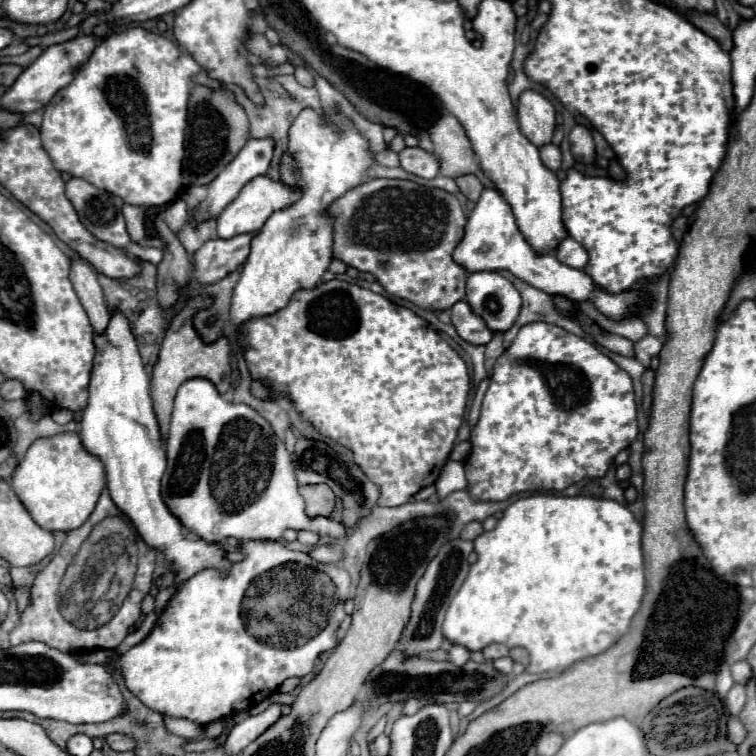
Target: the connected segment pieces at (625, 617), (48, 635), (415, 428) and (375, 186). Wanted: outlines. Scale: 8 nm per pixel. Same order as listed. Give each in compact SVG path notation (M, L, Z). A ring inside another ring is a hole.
M534 493L530 496L523 496L519 501L511 503L503 517L499 519L497 527L493 531L485 531L475 539L475 553L479 555L477 563L471 565L469 575L451 601L451 607L447 611L445 623L443 623L443 635L451 643L459 643L471 651L481 651L487 647L487 643L503 643L507 647L525 647L529 651L529 665L527 673L545 673L545 671L565 671L571 663L579 659L587 659L589 655L603 653L607 647L619 641L621 635L627 633L631 617L637 613L641 605L641 597L645 593L645 575L643 575L643 553L641 553L641 523L633 517L633 513L613 501L613 499L599 499L591 496L568 497L565 495L549 495Z
M103 489L95 511L89 515L89 519L75 531L67 533L67 539L63 543L63 547L59 549L59 553L51 559L51 563L37 573L35 583L31 587L31 601L33 605L27 607L21 615L19 625L11 631L11 645L21 645L21 643L29 643L29 641L41 641L49 647L55 647L59 651L67 651L67 653L77 653L77 651L89 651L89 649L115 649L121 645L121 641L129 635L129 629L139 621L141 617L141 603L145 599L145 595L149 593L151 585L153 585L153 569L155 569L155 549L151 549L149 545L143 547L143 555L139 555L139 571L135 575L135 583L131 589L131 595L123 601L123 607L117 611L115 619L111 619L111 623L107 623L107 627L99 627L95 631L79 631L77 627L71 627L71 623L67 623L63 619L63 615L59 615L59 579L63 579L63 571L67 569L67 563L71 563L71 559L75 557L75 551L79 551L83 539L87 539L87 535L91 533L93 525L103 521L105 517L118 516L119 509L109 497L109 491Z
M333 279L333 281L327 281L327 283L321 283L317 285L315 289L301 289L297 291L289 305L273 315L267 315L267 317L259 317L259 319L251 319L247 321L243 327L241 327L241 333L243 333L243 339L241 339L241 345L243 345L243 357L247 361L247 367L251 371L251 375L255 377L255 383L251 387L253 395L255 397L275 397L279 393L287 393L289 399L295 403L297 411L301 413L301 417L309 423L313 423L317 427L319 433L327 435L329 439L349 447L353 453L355 453L355 463L359 463L359 467L363 467L365 475L373 481L373 483L379 483L383 495L379 497L379 505L387 505L387 507L397 507L397 505L403 505L403 503L409 503L413 499L413 495L427 487L427 485L433 485L445 465L445 461L449 459L449 453L455 445L455 437L457 437L457 431L463 423L463 413L465 413L465 405L467 405L467 395L469 395L469 371L467 371L467 365L465 361L457 355L455 349L449 347L449 343L445 339L441 339L441 335L431 329L427 325L425 319L421 319L419 315L415 315L411 309L405 309L405 307L397 307L395 303L391 303L387 297L383 295L377 295L369 289L363 289L355 283L347 283L347 281L339 281L339 279ZM259 377L265 377L269 379L271 387L263 385L259 381Z
M369 179L335 199L327 207L327 217L333 221L333 257L349 267L373 273L389 295L433 313L449 311L457 301L465 299L467 269L453 259L453 251L465 235L467 217L451 193L427 189L413 181Z

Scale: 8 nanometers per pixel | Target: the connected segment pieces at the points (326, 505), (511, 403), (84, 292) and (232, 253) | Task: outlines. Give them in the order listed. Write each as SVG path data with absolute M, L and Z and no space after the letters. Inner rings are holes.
M305 485L299 487L299 495L305 499L305 511L307 515L331 515L331 509L335 505L335 495L327 485Z
M529 323L519 329L519 335L515 341L505 349L505 353L497 359L493 367L493 375L487 387L487 393L483 397L481 405L481 415L471 431L471 455L465 461L465 471L467 471L467 489L475 499L483 501L505 501L511 495L517 493L533 493L533 491L563 491L569 485L583 481L583 479L597 479L605 477L609 471L611 461L617 457L619 451L627 449L633 441L637 439L637 403L635 403L635 393L633 393L633 383L631 377L619 369L607 355L603 355L595 345L587 343L585 339L549 323Z
M73 261L69 277L71 277L71 283L73 283L79 299L81 299L83 309L87 311L87 317L89 317L95 333L103 335L107 331L111 311L103 297L103 289L99 287L95 269L83 261Z
M255 233L235 235L231 239L209 239L193 257L191 279L201 285L213 285L243 265L251 253Z

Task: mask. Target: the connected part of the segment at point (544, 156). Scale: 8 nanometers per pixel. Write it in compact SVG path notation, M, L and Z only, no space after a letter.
M545 145L539 149L541 153L541 161L545 163L545 167L549 167L551 171L559 171L561 169L561 151L555 145Z

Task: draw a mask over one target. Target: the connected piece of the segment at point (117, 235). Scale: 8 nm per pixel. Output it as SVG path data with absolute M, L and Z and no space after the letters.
M73 177L73 179L67 181L67 189L65 189L65 191L67 191L67 197L69 197L69 201L73 203L77 215L79 215L79 221L85 225L85 229L87 229L93 237L97 237L99 241L105 241L105 243L109 243L109 245L113 245L113 247L117 247L117 249L123 249L123 251L127 251L129 255L137 257L137 259L149 261L149 263L153 263L153 265L157 265L157 263L161 261L161 257L163 257L163 251L161 251L161 249L141 247L139 243L131 241L131 237L129 237L129 233L127 233L127 227L125 227L123 213L121 213L121 207L123 207L123 199L121 199L121 197L115 197L115 195L103 191L103 189L97 189L95 185L87 183L85 179L77 179L77 177Z

